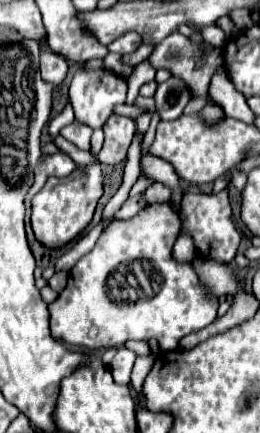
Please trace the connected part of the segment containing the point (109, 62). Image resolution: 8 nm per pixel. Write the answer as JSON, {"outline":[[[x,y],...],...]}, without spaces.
{"outline":[[[109,52],[105,59],[103,59],[104,67],[111,69],[121,77],[127,79],[133,72],[134,67],[126,65],[121,60],[121,55],[113,52]]]}

